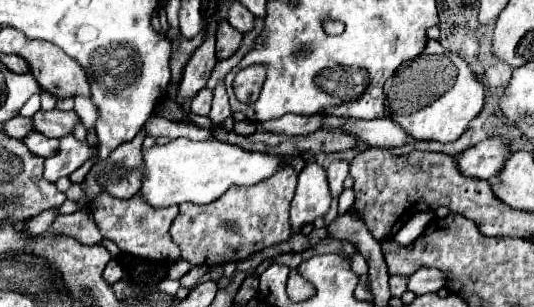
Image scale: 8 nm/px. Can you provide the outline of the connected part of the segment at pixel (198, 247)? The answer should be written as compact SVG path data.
M288 166L278 172L278 176L272 176L262 184L254 184L250 188L234 186L210 204L198 206L184 202L170 228L174 244L178 244L182 250L180 258L190 262L190 266L210 268L234 260L246 260L268 246L288 240L292 236L288 214L296 190L296 180L298 174Z

